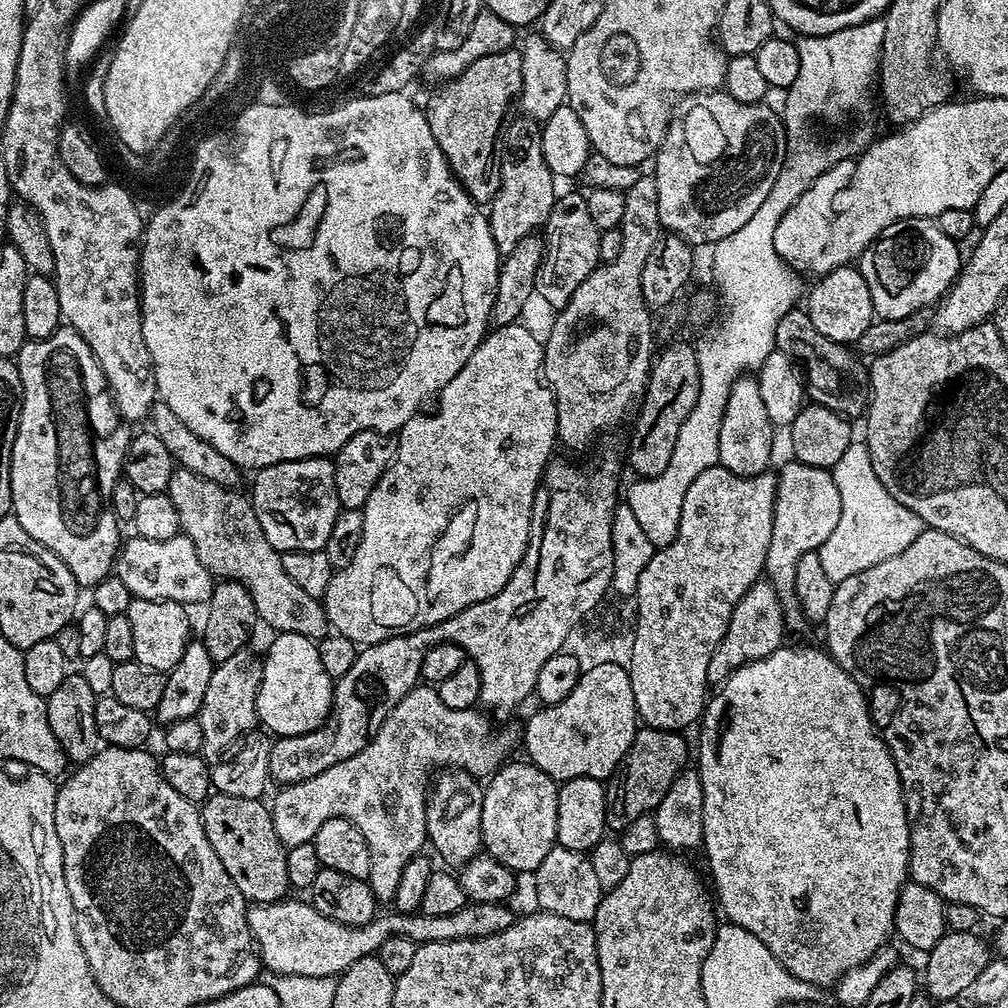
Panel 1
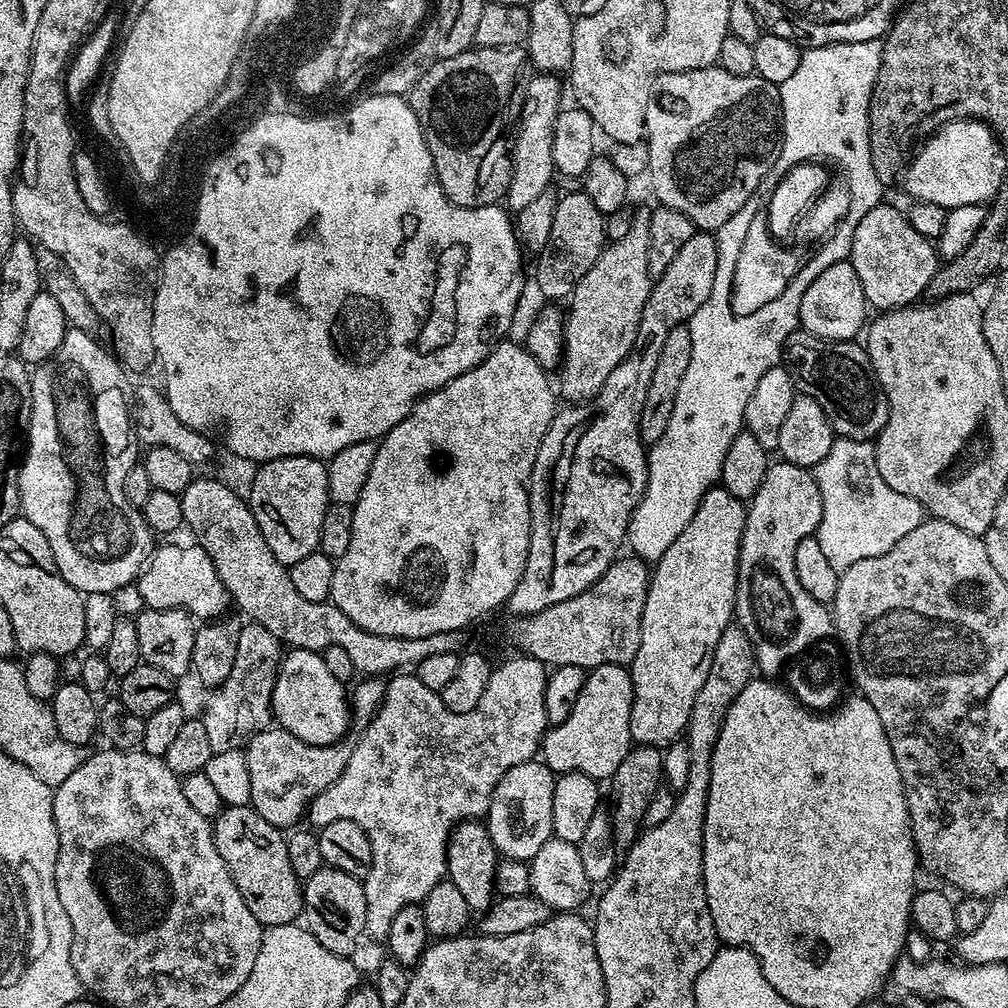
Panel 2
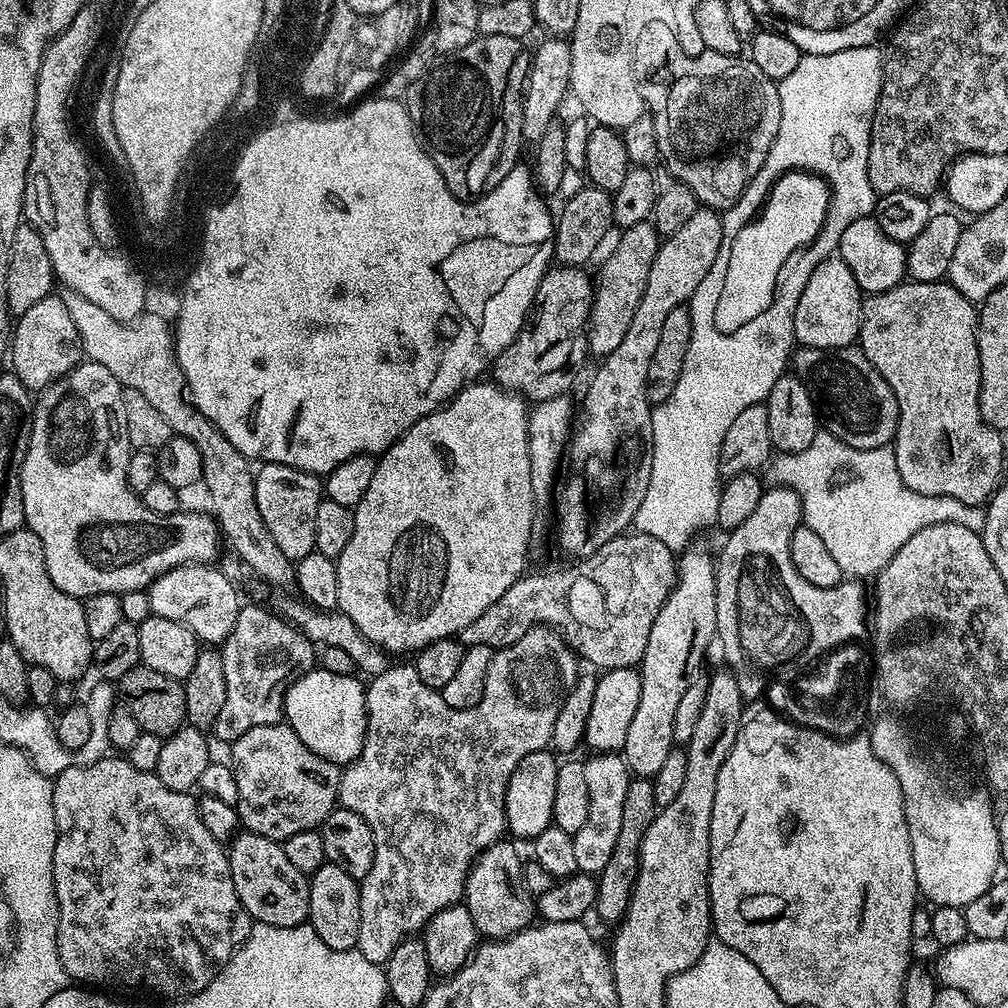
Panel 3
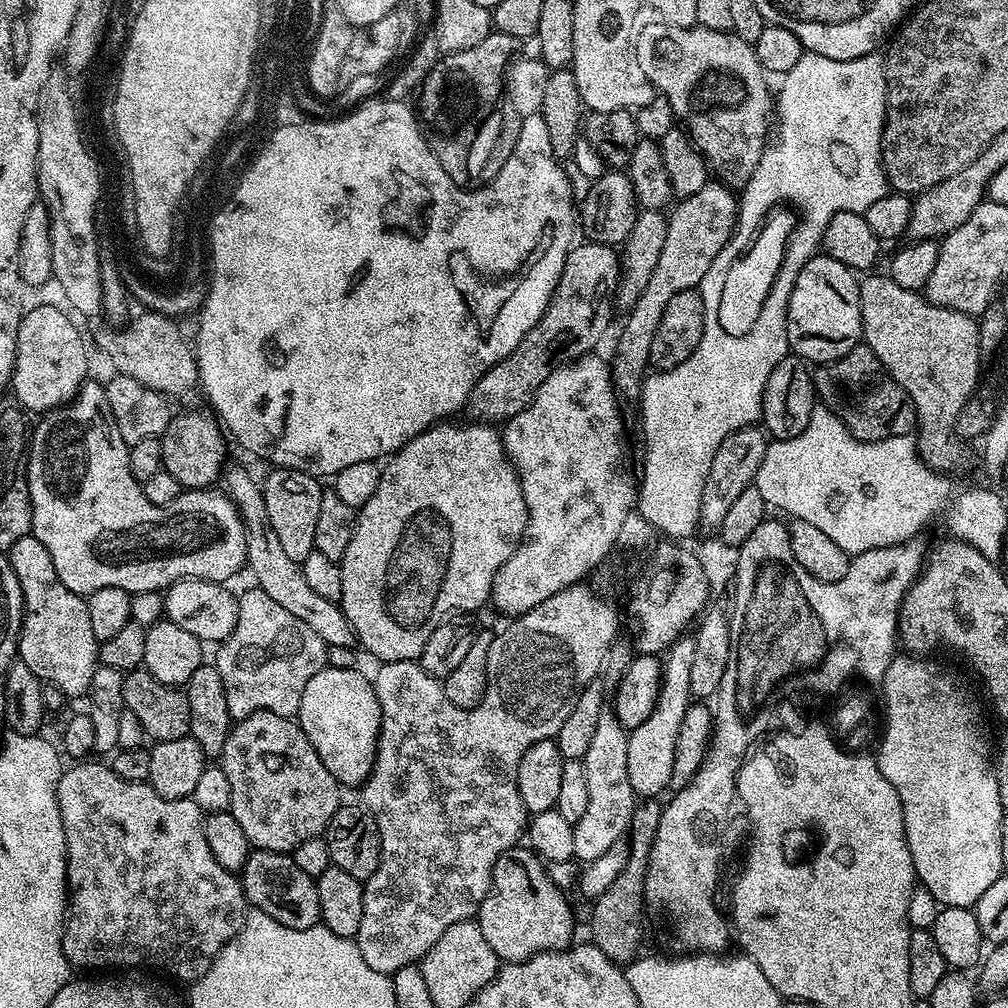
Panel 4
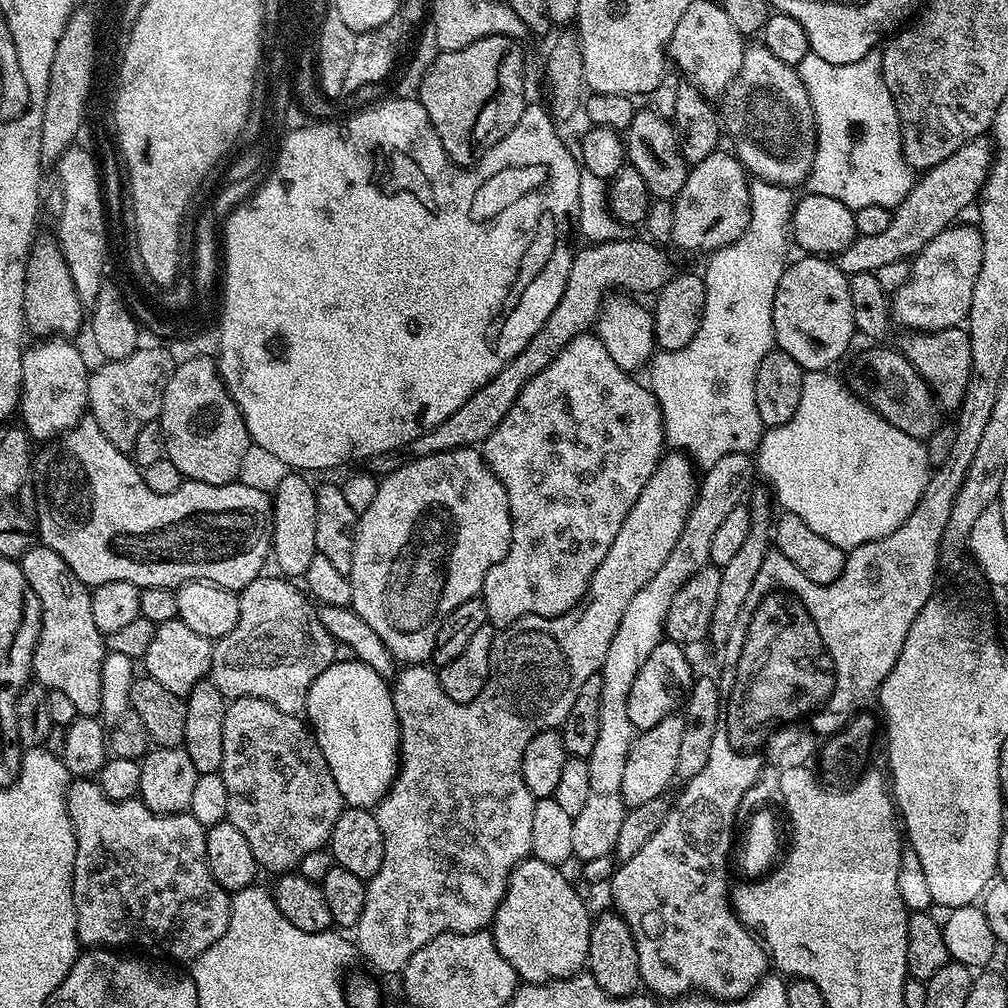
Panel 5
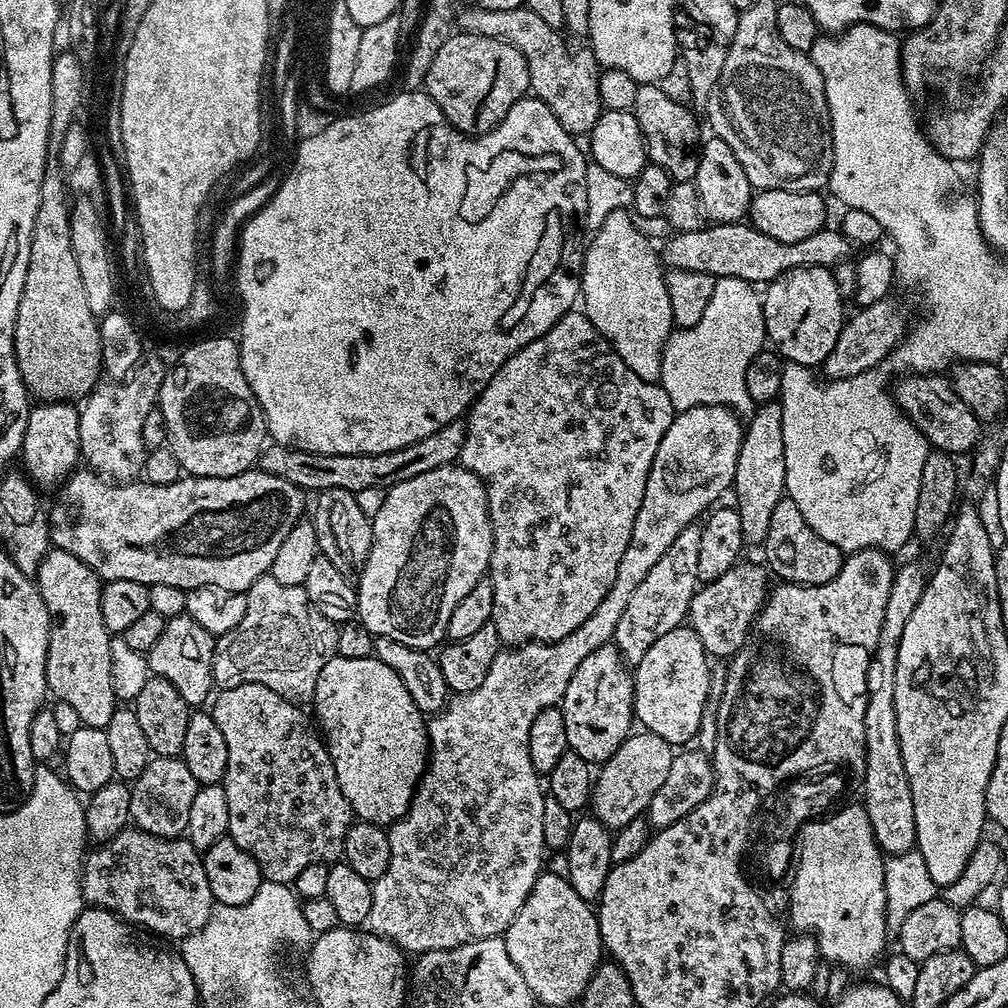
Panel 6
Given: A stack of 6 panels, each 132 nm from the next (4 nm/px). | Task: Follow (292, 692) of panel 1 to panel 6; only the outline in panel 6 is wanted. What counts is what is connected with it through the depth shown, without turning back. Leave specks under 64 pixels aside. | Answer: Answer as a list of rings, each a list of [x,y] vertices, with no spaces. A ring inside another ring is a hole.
[[[335,655],[326,666],[322,666],[322,674],[318,674],[315,704],[319,731],[328,746],[338,786],[342,786],[346,802],[350,802],[353,817],[381,826],[390,826],[401,820],[408,813],[412,795],[428,767],[429,753],[425,713],[420,712],[410,698],[410,690],[402,686],[402,678],[398,678],[390,666],[372,656],[342,658]]]

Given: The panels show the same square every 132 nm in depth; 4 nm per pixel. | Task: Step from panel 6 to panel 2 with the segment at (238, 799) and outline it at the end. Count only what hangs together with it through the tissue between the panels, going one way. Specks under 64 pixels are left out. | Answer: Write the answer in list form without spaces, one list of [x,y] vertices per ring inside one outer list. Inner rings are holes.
[[[279,726],[255,732],[244,748],[246,766],[250,766],[251,808],[281,830],[299,825],[296,823],[305,819],[314,798],[338,782],[342,770],[346,770],[346,762],[350,762],[352,746],[353,741],[348,738],[326,746],[303,744]]]

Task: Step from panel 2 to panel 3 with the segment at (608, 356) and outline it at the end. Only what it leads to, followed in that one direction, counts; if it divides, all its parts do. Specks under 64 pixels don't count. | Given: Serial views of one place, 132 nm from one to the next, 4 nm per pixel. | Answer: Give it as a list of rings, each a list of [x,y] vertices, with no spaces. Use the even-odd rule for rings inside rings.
[[[647,220],[638,222],[638,226],[623,229],[619,235],[612,253],[605,258],[604,265],[600,268],[600,277],[597,275],[594,280],[587,330],[589,353],[597,358],[608,356],[622,343],[634,318],[634,310],[638,310],[638,302],[642,302],[646,278],[650,278],[650,266],[654,266],[654,258],[662,243],[656,225]]]

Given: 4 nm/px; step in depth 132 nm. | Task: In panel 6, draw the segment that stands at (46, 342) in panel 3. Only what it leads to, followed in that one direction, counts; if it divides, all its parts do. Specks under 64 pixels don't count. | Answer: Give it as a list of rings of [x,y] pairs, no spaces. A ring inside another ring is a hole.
[[[40,402],[29,411],[20,456],[24,460],[23,471],[33,485],[55,489],[77,471],[79,464],[76,463],[82,460],[79,425],[80,413],[72,402]]]

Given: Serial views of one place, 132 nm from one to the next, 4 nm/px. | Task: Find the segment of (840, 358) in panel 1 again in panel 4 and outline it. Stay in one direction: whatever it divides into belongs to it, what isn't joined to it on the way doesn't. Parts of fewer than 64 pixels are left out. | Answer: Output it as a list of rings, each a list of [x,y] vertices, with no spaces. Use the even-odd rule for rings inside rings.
[[[861,342],[851,348],[842,359],[832,360],[829,364],[817,364],[812,372],[812,385],[816,388],[819,403],[836,413],[836,417],[848,427],[850,434],[854,434],[854,438],[859,440],[886,440],[889,436],[908,436],[916,427],[916,411],[910,398],[902,390],[902,386],[898,386],[898,382],[877,370],[879,368],[876,355],[868,349],[867,344]]]

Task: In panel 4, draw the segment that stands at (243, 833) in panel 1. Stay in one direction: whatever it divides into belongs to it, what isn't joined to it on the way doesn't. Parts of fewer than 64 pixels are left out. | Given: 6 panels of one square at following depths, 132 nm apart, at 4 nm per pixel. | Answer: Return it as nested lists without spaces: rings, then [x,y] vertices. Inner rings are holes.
[[[249,851],[248,861],[238,879],[240,887],[244,890],[245,901],[251,907],[262,910],[262,914],[270,914],[274,922],[290,930],[303,932],[320,924],[316,881],[300,867],[294,866],[291,855],[283,852]]]

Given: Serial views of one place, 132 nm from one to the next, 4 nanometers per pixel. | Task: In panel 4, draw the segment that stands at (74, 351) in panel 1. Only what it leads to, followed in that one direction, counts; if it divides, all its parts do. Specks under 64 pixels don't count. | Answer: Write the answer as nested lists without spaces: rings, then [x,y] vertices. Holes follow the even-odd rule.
[[[85,382],[81,384],[80,391],[77,392],[74,400],[45,412],[35,421],[30,432],[30,447],[26,453],[26,463],[28,466],[28,497],[32,503],[32,530],[31,535],[46,546],[46,551],[50,554],[50,562],[54,562],[54,570],[58,570],[58,578],[62,586],[66,586],[71,592],[87,594],[94,590],[102,590],[102,586],[118,586],[128,593],[133,592],[155,592],[157,590],[167,590],[171,584],[178,580],[214,580],[217,582],[228,582],[228,579],[235,574],[239,568],[243,569],[246,564],[246,544],[243,524],[239,512],[233,506],[232,500],[220,490],[184,490],[181,491],[170,506],[154,506],[146,498],[141,481],[130,474],[130,458],[128,449],[130,445],[118,434],[118,426],[112,420],[112,411],[108,405],[108,399],[104,393],[105,385],[91,384]]]

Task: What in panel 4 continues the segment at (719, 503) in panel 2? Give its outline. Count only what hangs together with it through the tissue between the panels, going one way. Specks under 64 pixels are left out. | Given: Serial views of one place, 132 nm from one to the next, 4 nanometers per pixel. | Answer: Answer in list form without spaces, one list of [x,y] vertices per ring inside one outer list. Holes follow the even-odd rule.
[[[685,634],[668,649],[662,660],[660,693],[656,708],[650,714],[650,718],[642,722],[642,726],[629,731],[626,746],[626,774],[637,797],[656,798],[661,795],[660,791],[668,788],[670,774],[674,771],[674,742],[678,742],[682,717],[685,716],[693,699],[690,690],[690,662],[694,659],[695,641],[695,635]]]

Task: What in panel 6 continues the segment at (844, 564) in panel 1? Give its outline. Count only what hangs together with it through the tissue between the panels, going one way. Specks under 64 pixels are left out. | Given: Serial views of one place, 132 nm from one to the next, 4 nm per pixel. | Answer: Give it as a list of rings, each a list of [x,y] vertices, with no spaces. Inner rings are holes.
[[[801,367],[799,369],[800,381],[798,381],[797,384],[792,384],[792,382],[785,383],[782,389],[782,403],[784,406],[784,409],[782,410],[782,442],[786,446],[786,486],[784,487],[784,491],[787,499],[793,500],[798,506],[798,510],[802,510],[802,518],[806,518],[806,522],[810,522],[810,526],[814,531],[816,531],[822,538],[826,538],[826,542],[838,546],[841,552],[845,554],[860,552],[863,548],[879,548],[882,552],[896,554],[896,551],[898,551],[908,539],[911,538],[912,540],[914,536],[914,512],[918,501],[918,488],[922,477],[923,463],[926,461],[929,454],[930,445],[927,438],[925,438],[924,435],[912,425],[911,420],[900,411],[900,406],[896,403],[893,393],[890,391],[890,384],[888,388],[888,376],[886,373],[880,371],[884,370],[869,370],[862,374],[858,374],[857,376],[852,376],[848,380],[828,380],[827,382],[823,382],[824,384],[819,384],[819,382],[812,377],[812,375],[814,375],[813,369]]]

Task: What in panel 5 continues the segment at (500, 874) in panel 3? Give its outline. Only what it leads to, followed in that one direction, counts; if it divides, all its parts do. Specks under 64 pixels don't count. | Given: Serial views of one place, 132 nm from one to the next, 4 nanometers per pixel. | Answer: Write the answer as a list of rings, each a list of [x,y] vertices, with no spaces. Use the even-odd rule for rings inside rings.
[[[535,858],[524,860],[508,879],[508,889],[492,920],[490,931],[502,958],[514,966],[517,977],[529,984],[546,984],[575,976],[587,965],[590,930],[593,917],[588,916],[588,908],[582,897],[576,893],[577,885],[567,880],[559,867]]]

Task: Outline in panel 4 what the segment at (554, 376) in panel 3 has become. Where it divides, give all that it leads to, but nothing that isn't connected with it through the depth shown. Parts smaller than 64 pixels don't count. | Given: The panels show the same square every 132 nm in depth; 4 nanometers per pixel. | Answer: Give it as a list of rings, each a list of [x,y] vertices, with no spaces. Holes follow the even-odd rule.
[[[580,242],[577,248],[575,245],[564,260],[562,274],[540,321],[502,362],[490,366],[474,386],[470,408],[480,415],[477,417],[499,422],[511,420],[526,410],[542,382],[550,378],[557,366],[589,355],[604,336],[604,315],[608,304],[610,308],[610,298],[616,295],[616,282],[621,275],[622,260],[615,247],[591,242]]]

